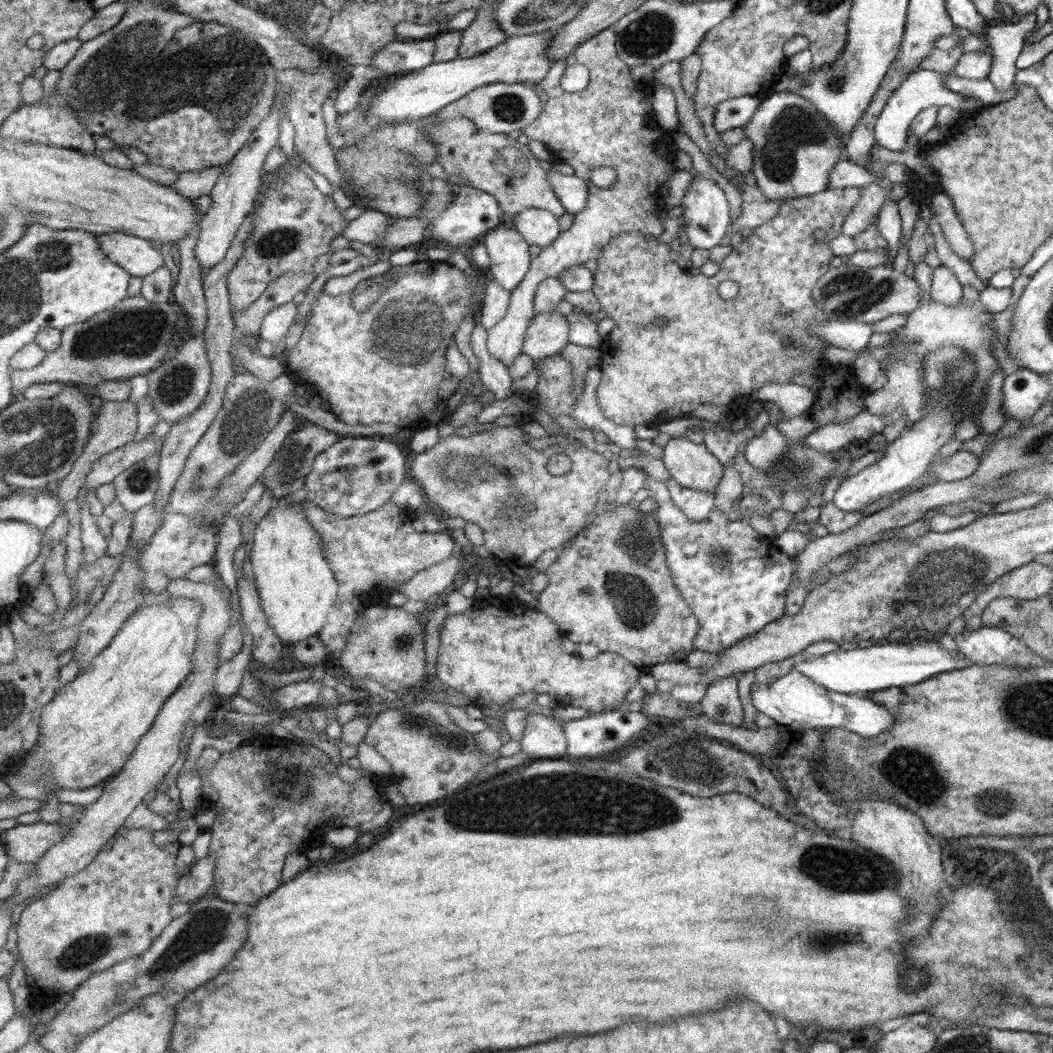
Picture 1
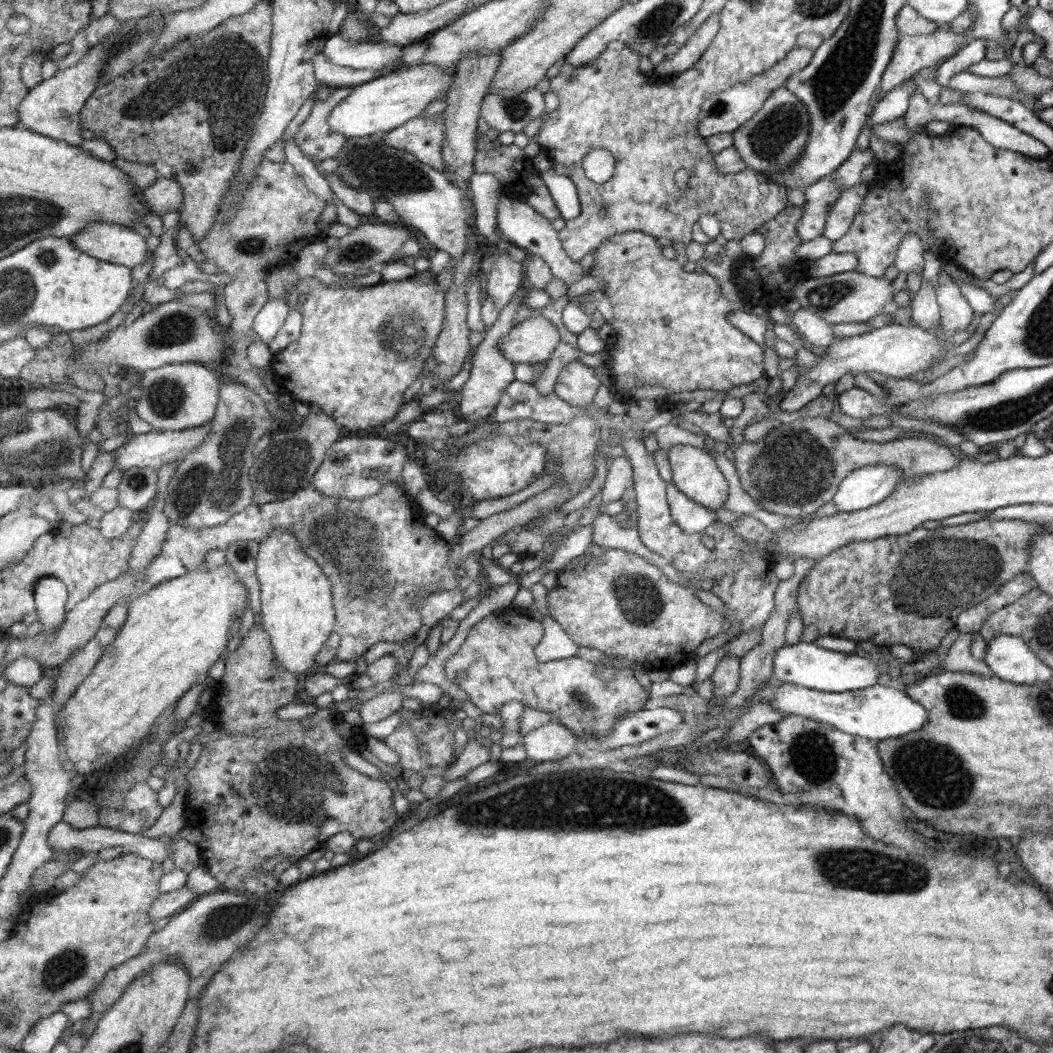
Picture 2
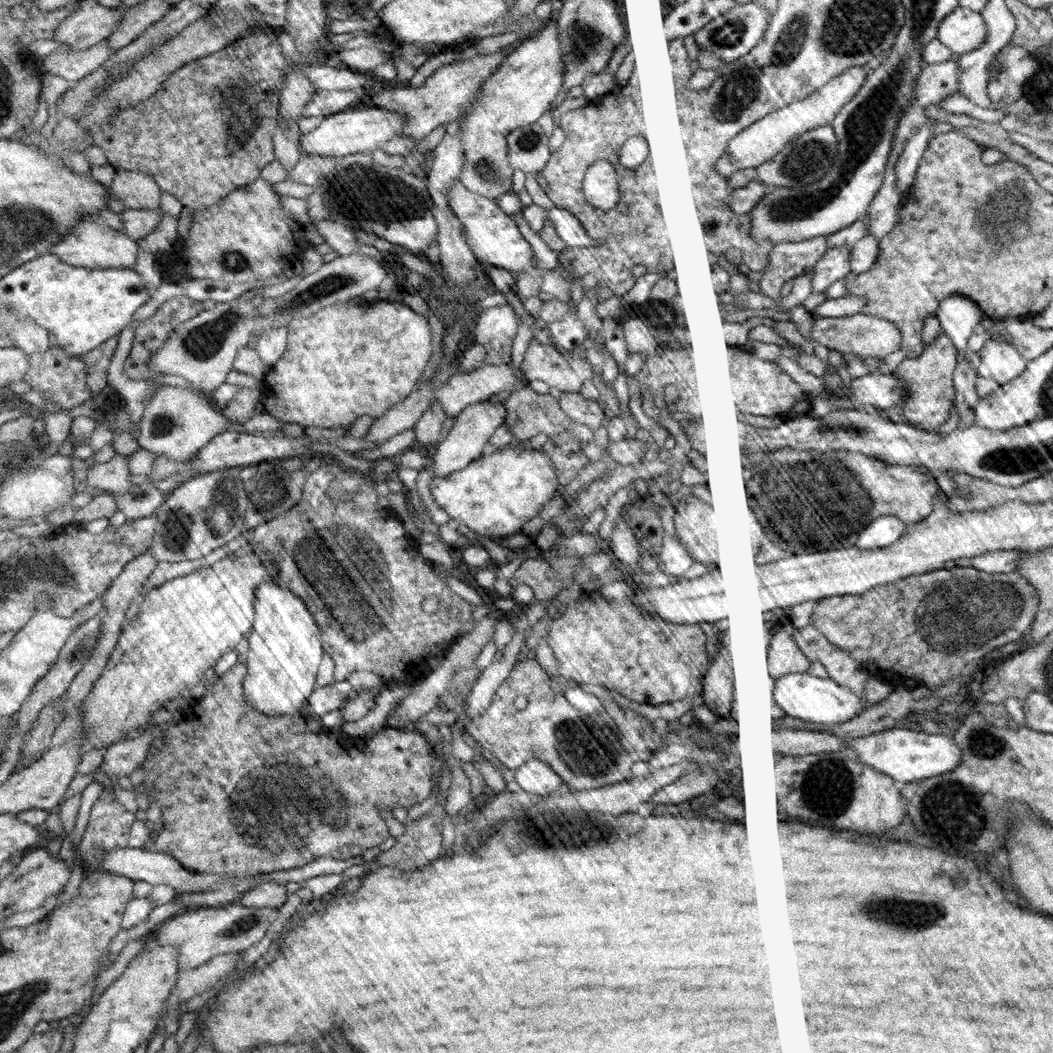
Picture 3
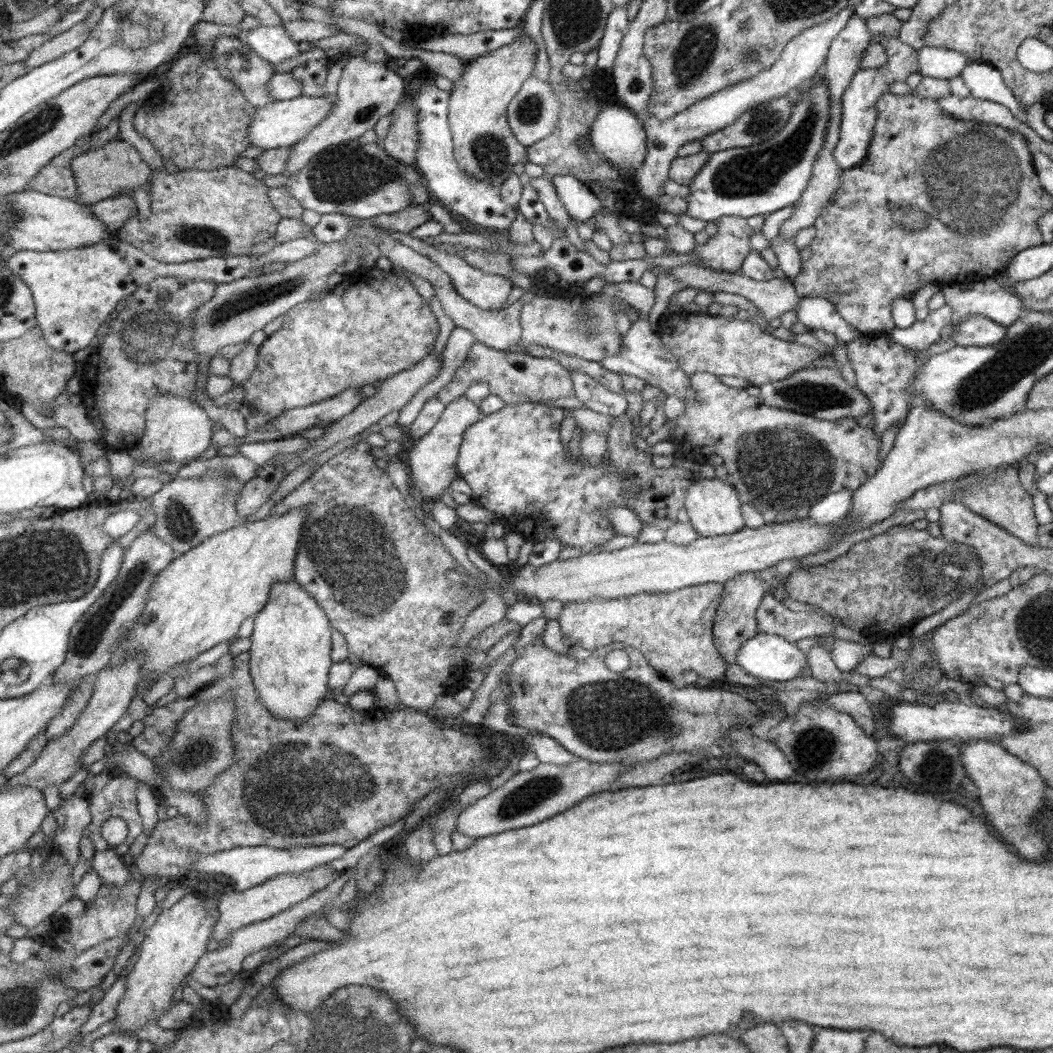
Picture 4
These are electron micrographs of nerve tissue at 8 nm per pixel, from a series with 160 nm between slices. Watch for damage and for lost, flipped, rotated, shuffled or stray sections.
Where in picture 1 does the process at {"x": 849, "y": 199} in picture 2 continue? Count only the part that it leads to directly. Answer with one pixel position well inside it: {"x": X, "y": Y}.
{"x": 864, "y": 213}

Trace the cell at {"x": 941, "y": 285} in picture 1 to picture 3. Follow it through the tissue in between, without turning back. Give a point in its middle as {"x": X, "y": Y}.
{"x": 1001, "y": 363}

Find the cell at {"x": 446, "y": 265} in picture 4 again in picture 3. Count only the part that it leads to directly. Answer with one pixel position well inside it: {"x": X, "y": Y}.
{"x": 498, "y": 328}

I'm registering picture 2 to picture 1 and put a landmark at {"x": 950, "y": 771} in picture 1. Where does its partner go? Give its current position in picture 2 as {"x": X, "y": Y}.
{"x": 950, "y": 771}

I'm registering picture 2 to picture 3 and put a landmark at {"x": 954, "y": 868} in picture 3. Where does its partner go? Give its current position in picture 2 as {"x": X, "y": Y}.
{"x": 944, "y": 827}

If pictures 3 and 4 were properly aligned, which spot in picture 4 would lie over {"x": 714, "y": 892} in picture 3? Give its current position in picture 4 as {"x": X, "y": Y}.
{"x": 733, "y": 855}

